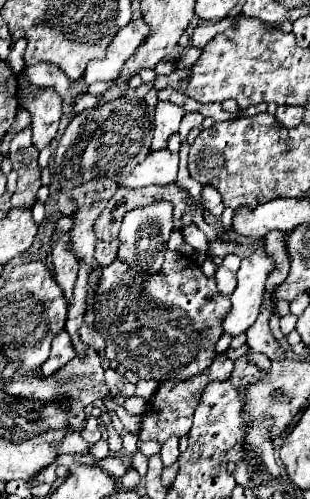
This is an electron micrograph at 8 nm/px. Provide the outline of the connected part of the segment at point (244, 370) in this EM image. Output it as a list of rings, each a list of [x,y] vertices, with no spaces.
[[[239,357],[235,361],[235,369],[231,373],[231,379],[233,379],[233,385],[237,385],[237,389],[243,389],[253,377],[257,377],[257,365],[247,361],[245,357]]]

